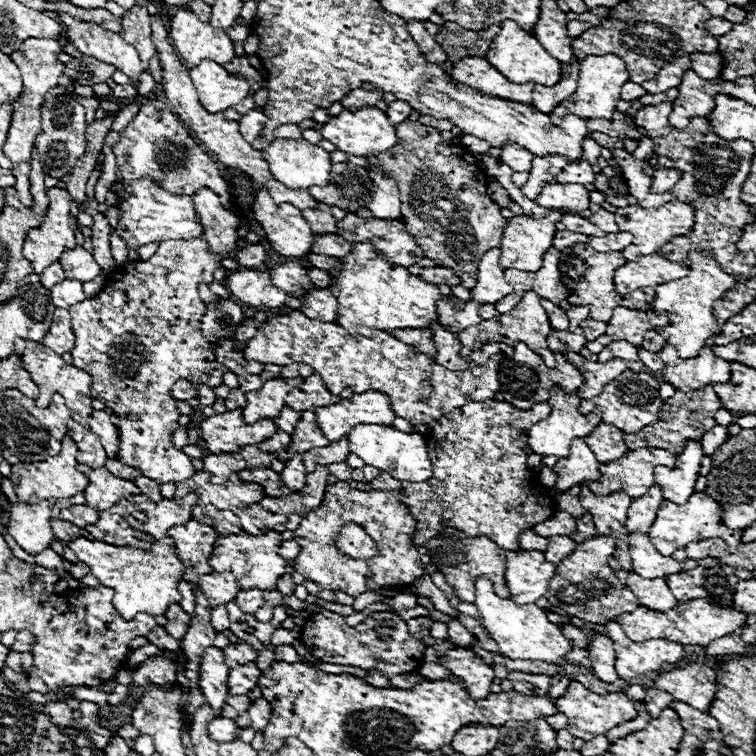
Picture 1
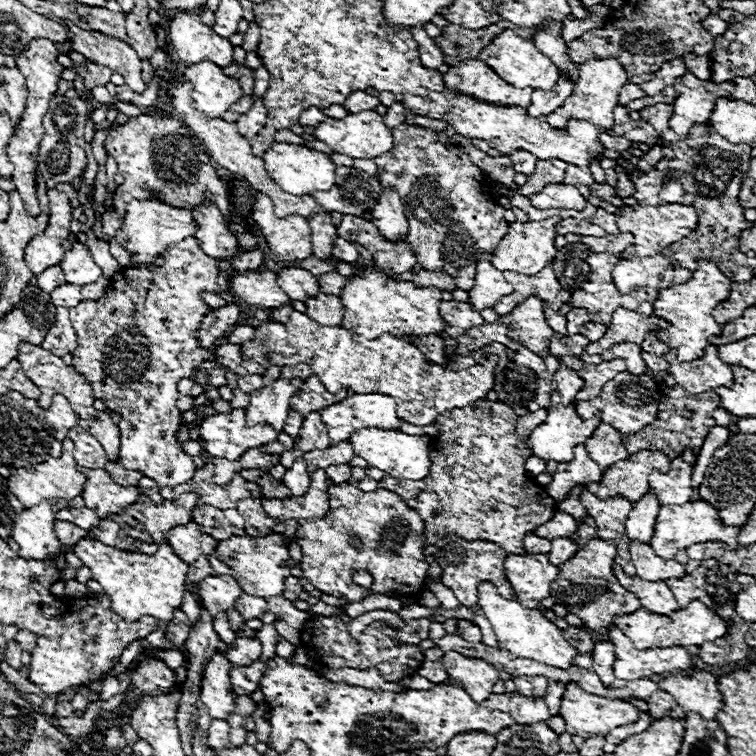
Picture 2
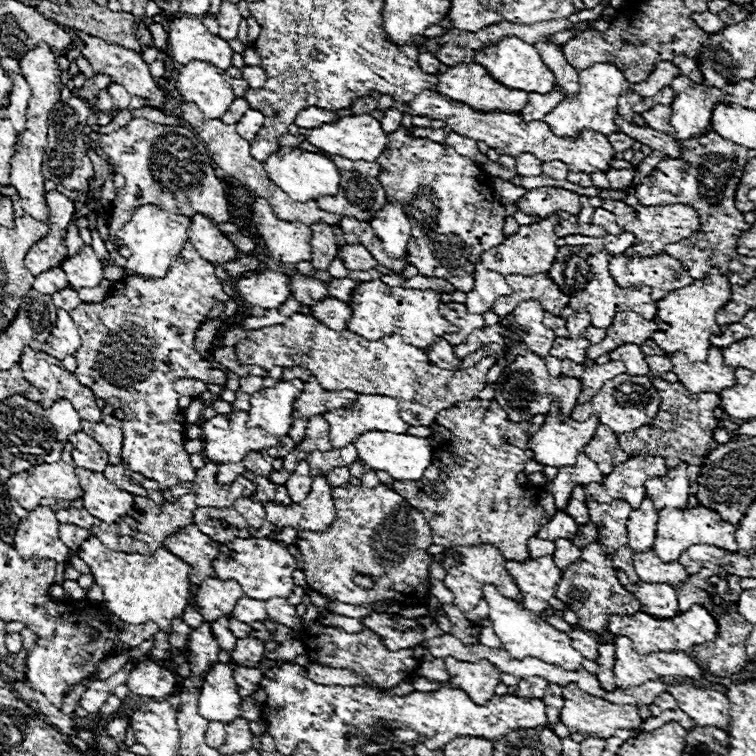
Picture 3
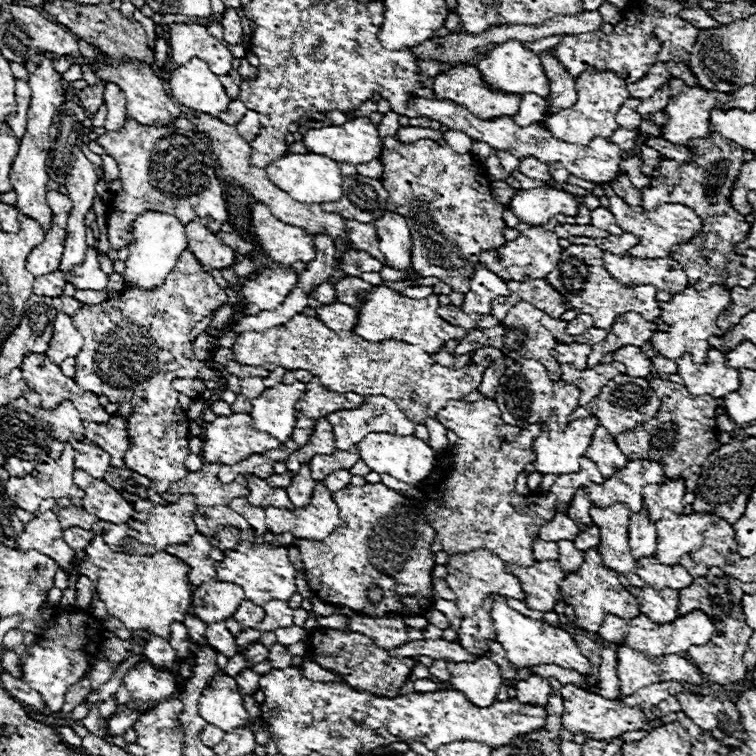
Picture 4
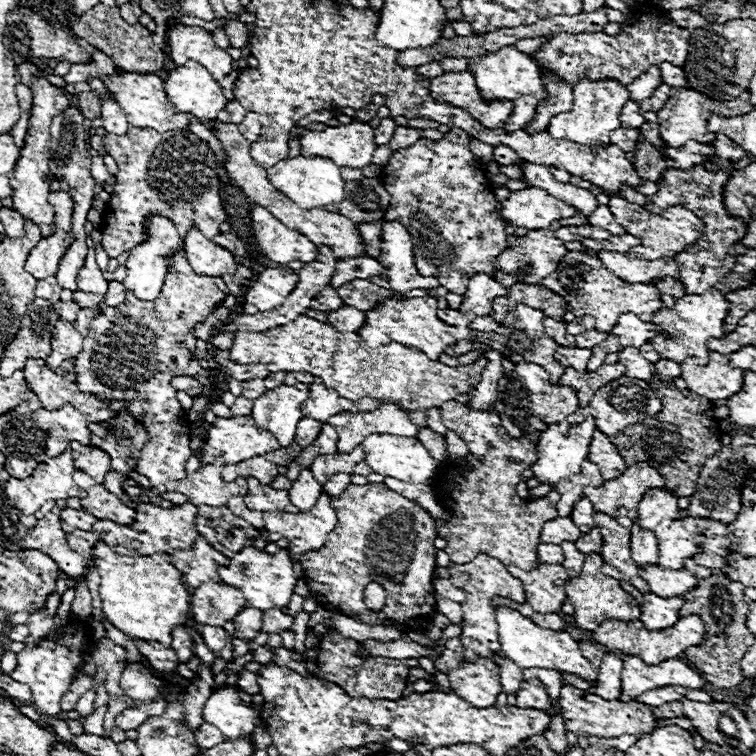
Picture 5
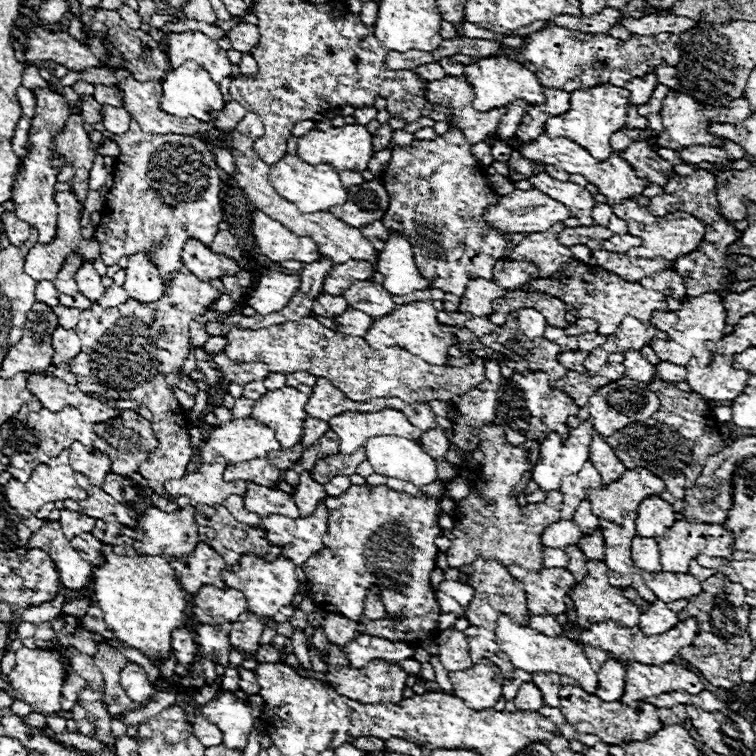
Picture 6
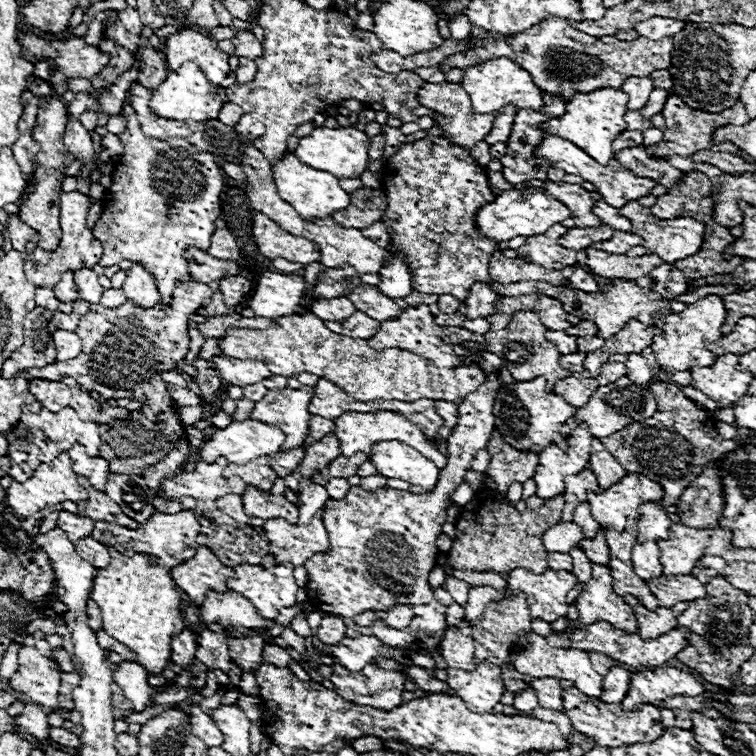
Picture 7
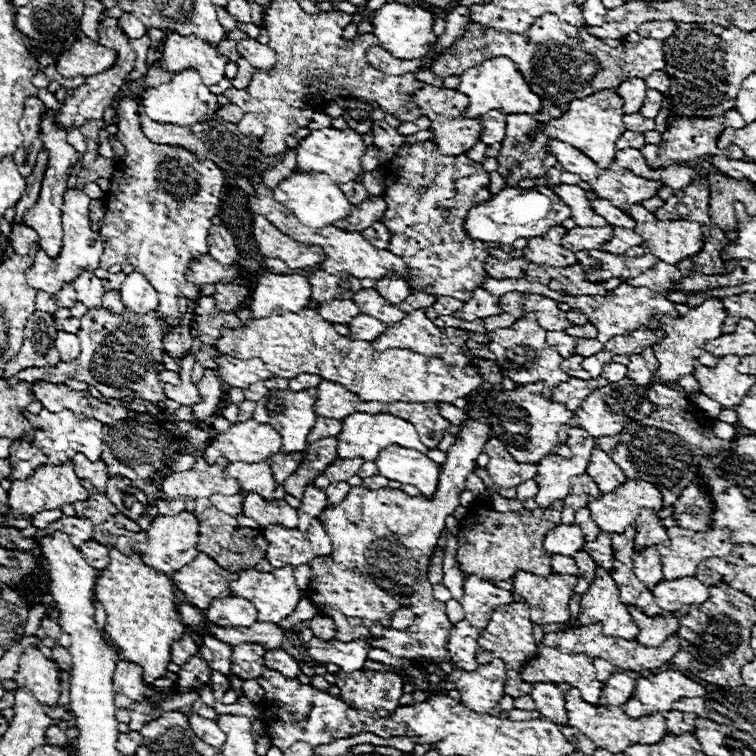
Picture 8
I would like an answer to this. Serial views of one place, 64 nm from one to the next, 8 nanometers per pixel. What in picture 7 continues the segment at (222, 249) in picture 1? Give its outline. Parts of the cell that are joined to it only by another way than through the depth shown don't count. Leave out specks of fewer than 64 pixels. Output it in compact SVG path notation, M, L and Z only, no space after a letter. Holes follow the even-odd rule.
M188 248L184 254L188 258L188 272L190 278L202 284L218 282L228 276L238 276L238 264L234 262L222 262L208 252L200 252L198 248Z

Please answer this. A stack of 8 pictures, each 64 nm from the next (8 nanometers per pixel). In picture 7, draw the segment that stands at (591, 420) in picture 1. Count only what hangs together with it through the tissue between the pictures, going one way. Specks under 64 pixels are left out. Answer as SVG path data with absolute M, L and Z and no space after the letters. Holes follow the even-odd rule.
M578 424L568 438L568 452L562 452L556 444L544 448L534 476L534 482L538 484L536 496L546 502L558 494L564 494L564 476L578 474L586 468L590 460L590 446L592 434L586 424Z

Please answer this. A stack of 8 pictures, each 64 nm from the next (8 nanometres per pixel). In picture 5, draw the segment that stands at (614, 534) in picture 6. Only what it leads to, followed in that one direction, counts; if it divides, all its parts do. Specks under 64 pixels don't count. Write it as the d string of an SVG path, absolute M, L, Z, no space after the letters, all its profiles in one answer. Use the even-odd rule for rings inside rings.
M628 510L620 512L618 518L604 516L596 512L596 526L600 528L604 536L604 548L602 548L602 560L604 566L602 572L616 580L624 580L638 588L640 592L650 592L648 584L640 580L638 566L634 564L630 556L630 534L632 534L632 518L628 516Z

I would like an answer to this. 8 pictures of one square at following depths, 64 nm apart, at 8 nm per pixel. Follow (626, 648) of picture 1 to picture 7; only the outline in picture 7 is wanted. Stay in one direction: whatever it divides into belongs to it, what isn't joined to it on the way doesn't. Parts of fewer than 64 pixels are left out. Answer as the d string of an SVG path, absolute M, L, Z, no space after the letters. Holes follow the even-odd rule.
M642 668L632 674L632 686L622 700L624 710L632 710L638 704L652 704L660 708L660 702L672 696L700 696L704 686L690 674L678 668Z

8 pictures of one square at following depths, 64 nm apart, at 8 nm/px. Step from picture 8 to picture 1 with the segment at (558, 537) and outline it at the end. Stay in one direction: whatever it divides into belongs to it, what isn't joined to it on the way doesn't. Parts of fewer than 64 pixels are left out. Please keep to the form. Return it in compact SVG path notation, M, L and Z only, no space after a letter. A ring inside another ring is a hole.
M556 510L550 520L544 520L534 526L534 532L544 538L570 536L574 530L576 530L576 518L568 512L560 512L560 510Z

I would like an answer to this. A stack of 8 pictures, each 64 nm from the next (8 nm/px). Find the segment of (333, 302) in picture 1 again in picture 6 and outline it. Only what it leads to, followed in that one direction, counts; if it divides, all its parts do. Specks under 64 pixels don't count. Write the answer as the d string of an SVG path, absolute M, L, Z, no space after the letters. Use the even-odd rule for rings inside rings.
M350 308L344 312L344 316L334 318L338 330L348 336L366 336L366 332L372 328L372 318L356 308Z

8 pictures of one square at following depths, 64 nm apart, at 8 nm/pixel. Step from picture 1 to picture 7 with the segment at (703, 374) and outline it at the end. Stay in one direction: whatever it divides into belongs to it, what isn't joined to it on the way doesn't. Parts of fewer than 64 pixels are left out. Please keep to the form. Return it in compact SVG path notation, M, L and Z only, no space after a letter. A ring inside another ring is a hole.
M724 354L716 358L714 366L692 366L690 372L694 378L694 388L716 402L732 406L748 392L748 386L754 378L750 372L736 370L736 364L736 354Z

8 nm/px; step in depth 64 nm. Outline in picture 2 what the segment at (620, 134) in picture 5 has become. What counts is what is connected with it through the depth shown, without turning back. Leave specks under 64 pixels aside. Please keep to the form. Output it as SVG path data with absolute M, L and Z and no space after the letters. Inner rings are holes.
M602 132L600 134L600 142L608 148L608 150L616 150L616 152L624 152L624 150L628 150L630 148L630 140L628 138L624 138L624 136L610 136L610 134L606 134L606 132Z

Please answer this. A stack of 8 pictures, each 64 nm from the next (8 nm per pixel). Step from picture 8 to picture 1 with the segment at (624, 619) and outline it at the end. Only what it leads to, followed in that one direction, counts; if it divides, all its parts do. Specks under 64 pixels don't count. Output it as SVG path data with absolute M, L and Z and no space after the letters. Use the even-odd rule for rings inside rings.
M592 536L590 540L578 544L572 556L556 564L556 576L552 578L546 596L552 602L552 606L562 608L568 618L576 616L588 624L602 626L606 626L608 620L624 612L634 612L640 606L638 598L628 588L624 588L624 584L620 584L620 580L608 566L608 558L614 554L614 550L616 540L612 540L612 536Z

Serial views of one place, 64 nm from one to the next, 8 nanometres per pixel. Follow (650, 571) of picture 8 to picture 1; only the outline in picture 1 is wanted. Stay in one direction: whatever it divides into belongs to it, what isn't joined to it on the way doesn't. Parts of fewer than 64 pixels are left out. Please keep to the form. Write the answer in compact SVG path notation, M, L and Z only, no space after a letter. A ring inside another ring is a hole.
M658 486L648 488L648 492L644 496L640 496L640 500L632 500L630 510L628 510L628 520L626 520L628 532L648 534L656 520L656 512L658 512L662 500L664 500L662 490Z

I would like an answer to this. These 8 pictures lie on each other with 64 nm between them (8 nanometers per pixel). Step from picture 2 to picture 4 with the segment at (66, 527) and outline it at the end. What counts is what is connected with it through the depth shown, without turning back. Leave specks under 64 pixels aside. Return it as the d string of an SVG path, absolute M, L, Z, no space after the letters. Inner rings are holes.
M68 528L68 530L64 530L66 542L68 542L70 548L72 548L76 554L80 554L80 556L84 556L84 548L92 542L94 536L96 536L96 534L94 534L92 530L82 530L82 528Z

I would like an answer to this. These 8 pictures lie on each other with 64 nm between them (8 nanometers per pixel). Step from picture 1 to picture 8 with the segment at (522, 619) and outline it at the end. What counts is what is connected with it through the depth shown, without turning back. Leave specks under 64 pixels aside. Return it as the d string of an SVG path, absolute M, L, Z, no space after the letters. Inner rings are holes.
M540 644L540 656L522 668L522 680L536 682L552 682L552 684L570 684L582 692L582 698L588 704L598 704L602 682L596 680L594 664L584 654L564 654L556 648Z

